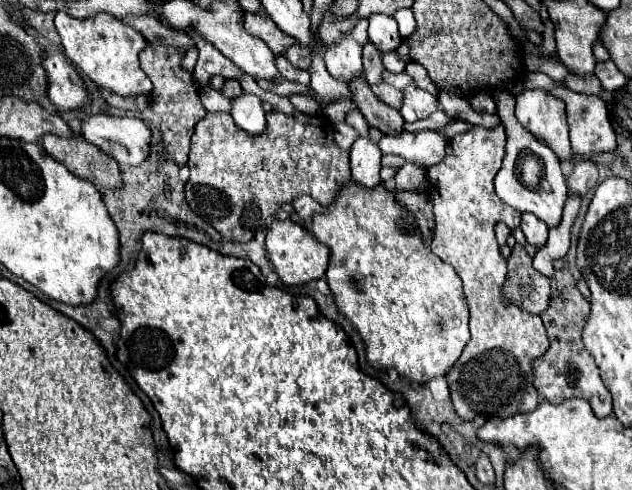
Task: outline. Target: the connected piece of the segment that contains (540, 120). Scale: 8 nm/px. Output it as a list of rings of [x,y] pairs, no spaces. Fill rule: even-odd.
[[[543,89],[521,91],[517,95],[515,117],[533,137],[553,149],[561,161],[573,159],[565,103],[561,99],[553,99]]]

